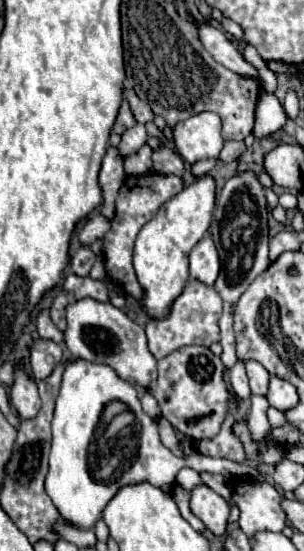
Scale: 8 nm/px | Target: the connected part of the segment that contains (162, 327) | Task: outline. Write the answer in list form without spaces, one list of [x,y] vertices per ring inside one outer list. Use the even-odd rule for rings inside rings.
[[[188,279],[184,293],[172,305],[170,317],[162,319],[162,321],[150,319],[146,325],[148,347],[150,347],[152,355],[156,359],[162,359],[184,345],[210,347],[212,343],[216,343],[220,339],[220,329],[218,329],[220,311],[222,311],[222,303],[220,303],[220,295],[216,293],[216,289],[198,279]]]

